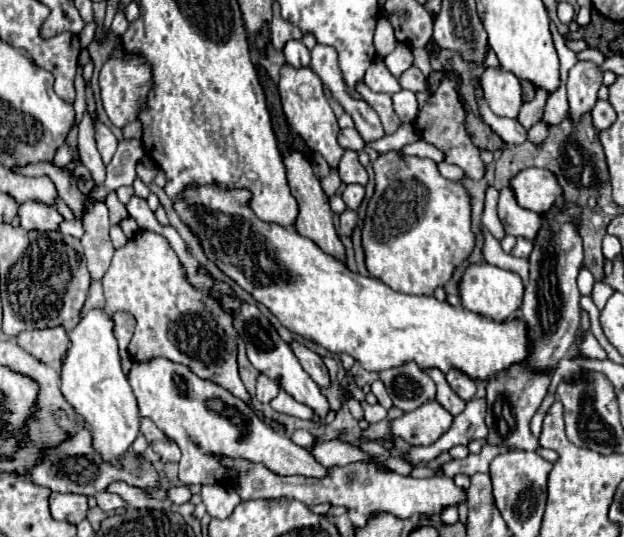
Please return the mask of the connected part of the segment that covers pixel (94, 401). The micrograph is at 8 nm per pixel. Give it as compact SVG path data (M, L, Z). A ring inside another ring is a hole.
M93 310L69 332L71 348L63 358L61 392L65 400L83 416L91 430L91 444L95 452L107 462L121 468L123 454L139 436L139 408L133 390L121 370L117 340L113 336L113 322L105 310Z

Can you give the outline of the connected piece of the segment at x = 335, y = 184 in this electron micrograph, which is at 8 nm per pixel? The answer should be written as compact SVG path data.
M331 170L331 172L329 172L329 176L321 178L321 186L323 186L323 190L325 190L325 194L327 194L327 196L337 194L337 190L339 190L339 186L341 186L339 172L337 172L337 170Z

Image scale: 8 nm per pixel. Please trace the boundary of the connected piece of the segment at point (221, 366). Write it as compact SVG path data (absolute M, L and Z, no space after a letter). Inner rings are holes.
M145 230L123 248L115 250L113 262L101 284L105 310L109 314L129 312L137 320L135 334L129 342L129 356L135 362L167 358L177 364L185 364L201 380L211 380L223 386L251 406L251 396L241 384L237 372L239 336L233 328L233 316L225 312L217 300L205 296L189 284L183 266L165 236Z

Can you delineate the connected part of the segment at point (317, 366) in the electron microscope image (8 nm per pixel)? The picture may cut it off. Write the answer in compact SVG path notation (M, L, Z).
M293 342L291 344L291 350L295 352L295 356L299 358L303 370L313 378L313 382L319 386L319 388L329 388L331 386L331 378L329 378L329 372L327 372L327 366L323 362L323 358L319 354L315 354L313 350L305 348L303 344L299 342Z

